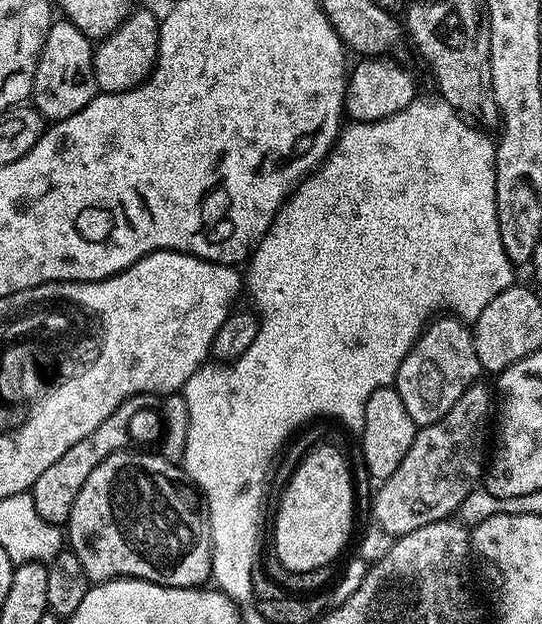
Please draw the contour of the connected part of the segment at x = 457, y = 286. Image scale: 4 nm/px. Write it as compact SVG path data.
M417 97L410 105L406 105L406 109L385 119L369 123L349 122L341 130L327 159L295 187L292 194L284 200L280 212L272 218L270 229L246 263L246 295L252 298L251 306L258 316L259 324L254 345L247 347L232 363L198 368L182 388L186 409L190 409L190 429L186 433L186 453L182 470L206 504L208 532L212 542L210 579L215 590L228 595L233 601L248 599L252 595L252 566L255 563L257 566L258 563L256 546L260 543L260 502L264 499L264 478L268 475L268 466L271 465L276 450L287 441L288 434L298 430L307 419L316 419L319 415L329 415L342 426L349 427L352 433L358 433L364 427L364 410L370 393L374 393L374 389L379 387L391 387L395 384L396 370L400 368L404 354L411 349L433 316L447 313L457 319L474 321L480 316L482 309L490 305L488 251L492 251L492 239L496 239L498 232L494 193L495 168L496 144L487 130L473 125L442 98Z

